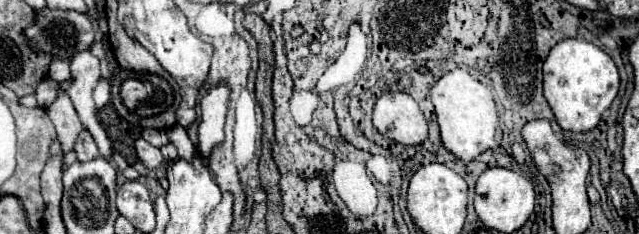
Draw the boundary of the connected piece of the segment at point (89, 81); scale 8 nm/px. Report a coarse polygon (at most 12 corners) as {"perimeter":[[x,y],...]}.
{"perimeter":[[90,51],[72,59],[68,95],[82,125],[110,159],[112,143],[98,123],[92,91],[100,63]]}

